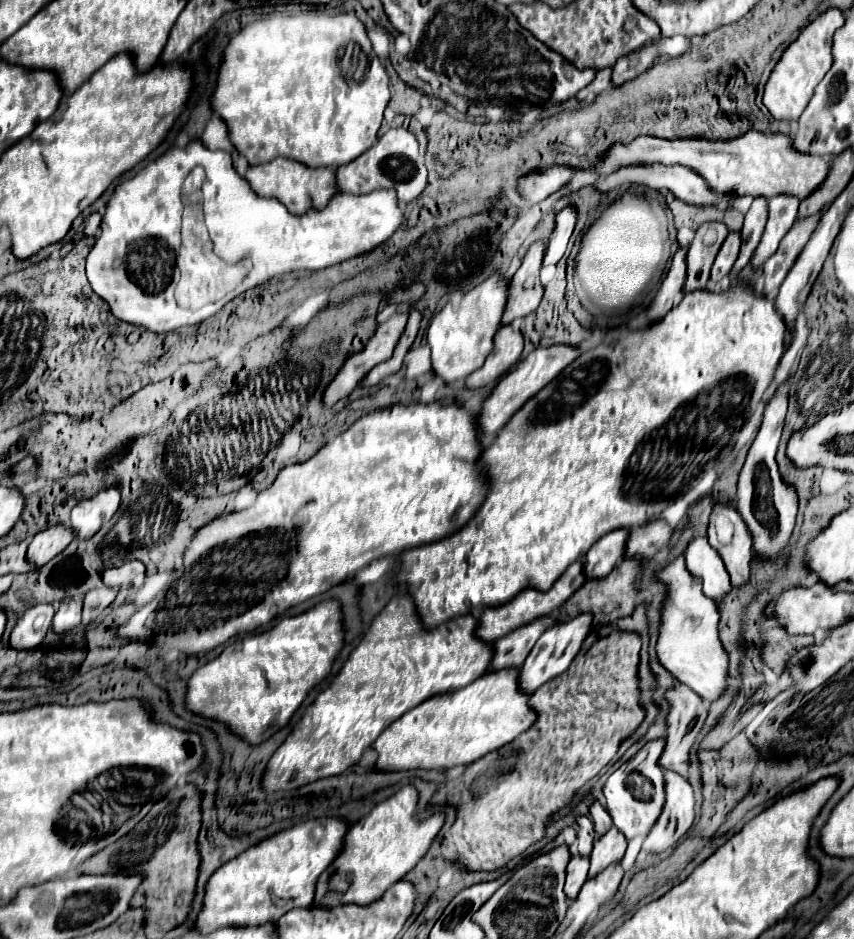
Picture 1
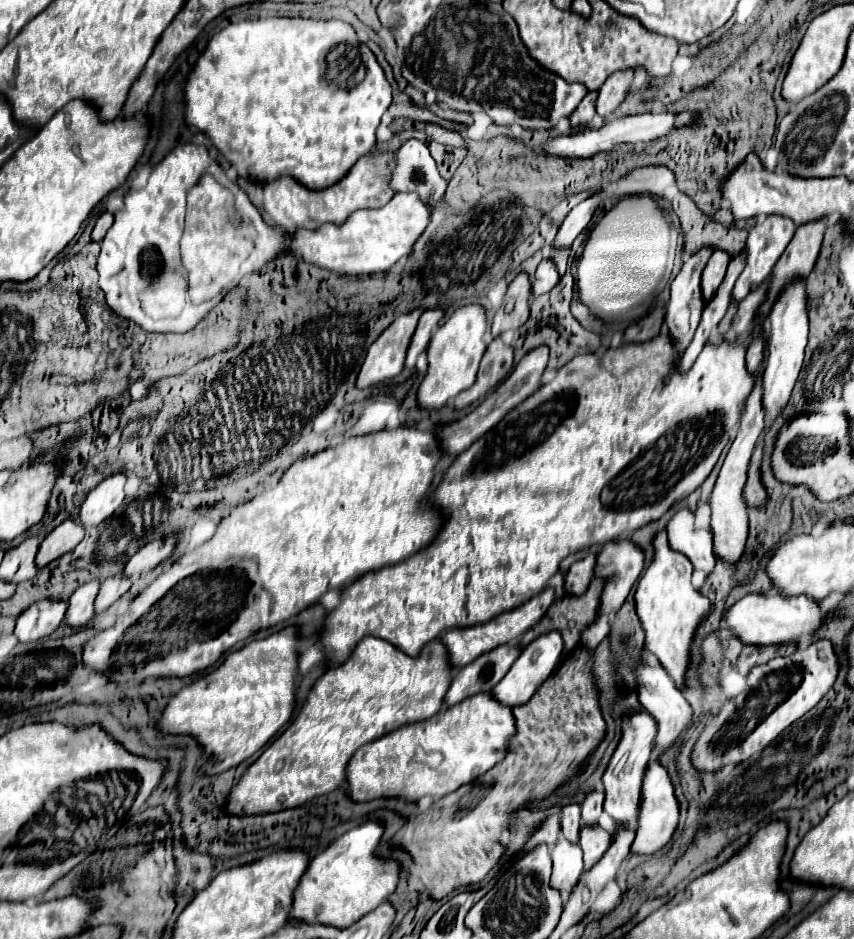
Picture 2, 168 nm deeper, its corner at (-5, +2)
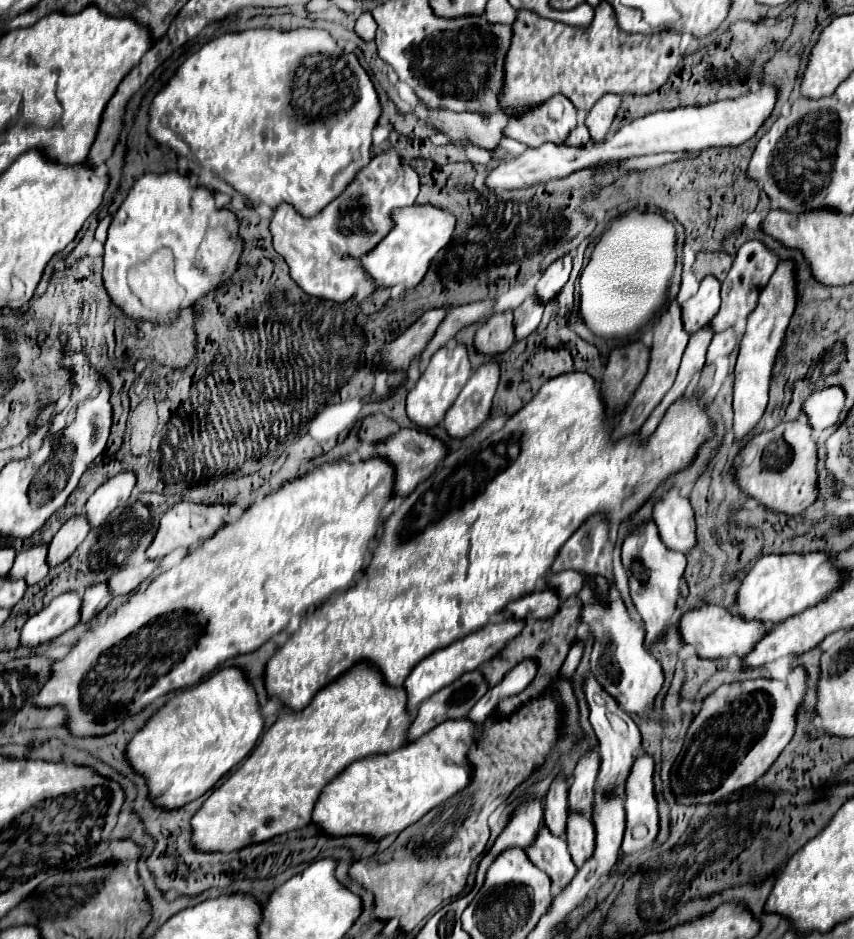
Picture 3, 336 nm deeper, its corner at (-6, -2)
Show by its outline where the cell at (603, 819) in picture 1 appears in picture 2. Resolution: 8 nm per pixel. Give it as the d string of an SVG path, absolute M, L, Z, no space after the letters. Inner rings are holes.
M592 791L584 799L584 803L582 803L582 821L586 825L598 823L598 817L602 815L602 801L604 801L604 793L602 791Z

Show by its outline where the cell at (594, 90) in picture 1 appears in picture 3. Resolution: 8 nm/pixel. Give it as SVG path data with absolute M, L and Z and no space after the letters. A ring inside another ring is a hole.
M579 121L577 129L565 139L565 143L571 145L571 147L583 147L583 145L589 143L589 131L587 131L587 127L583 125L583 121Z

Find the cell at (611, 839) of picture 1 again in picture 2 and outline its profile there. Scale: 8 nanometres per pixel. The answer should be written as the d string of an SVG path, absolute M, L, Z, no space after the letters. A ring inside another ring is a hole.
M582 825L580 829L580 847L584 849L584 869L592 869L606 849L610 849L614 833L598 827L598 825Z

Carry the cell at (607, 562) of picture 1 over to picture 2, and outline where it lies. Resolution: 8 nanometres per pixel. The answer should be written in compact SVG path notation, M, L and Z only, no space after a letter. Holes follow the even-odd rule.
M588 553L586 557L582 557L580 561L576 561L568 575L566 575L566 591L572 595L578 595L582 591L588 589L592 577L594 577L594 567L596 567L596 559L598 553Z

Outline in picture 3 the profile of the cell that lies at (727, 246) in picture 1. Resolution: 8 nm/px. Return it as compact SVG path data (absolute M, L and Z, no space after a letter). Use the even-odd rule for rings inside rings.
M707 277L701 281L697 295L681 305L683 327L687 329L687 333L699 331L703 325L707 325L715 317L715 313L719 311L719 305L721 305L719 287L721 287L721 283L715 277Z

